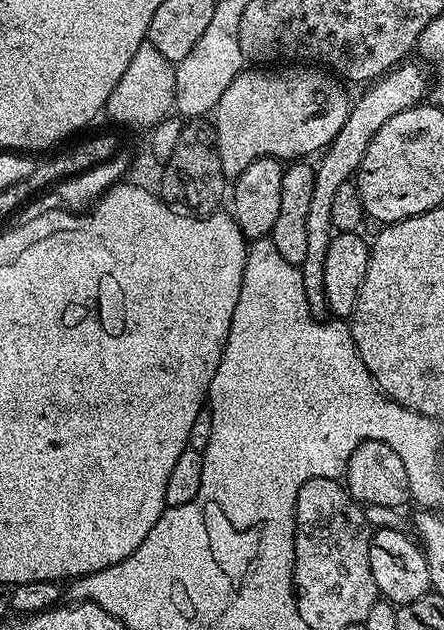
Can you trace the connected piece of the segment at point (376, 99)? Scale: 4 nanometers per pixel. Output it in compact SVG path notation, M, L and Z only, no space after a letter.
M403 61L392 71L373 80L365 88L366 92L354 99L347 113L344 125L336 133L335 139L327 144L321 152L322 160L314 167L314 188L312 189L312 206L308 208L308 253L301 263L304 277L304 293L308 297L311 308L326 307L324 297L324 257L328 257L328 245L332 241L335 229L332 225L332 201L336 197L336 189L340 185L351 182L355 178L359 165L362 164L364 153L376 137L380 125L388 121L388 117L396 117L396 113L404 113L404 109L417 107L423 102L422 94L427 94L426 71L418 63Z

